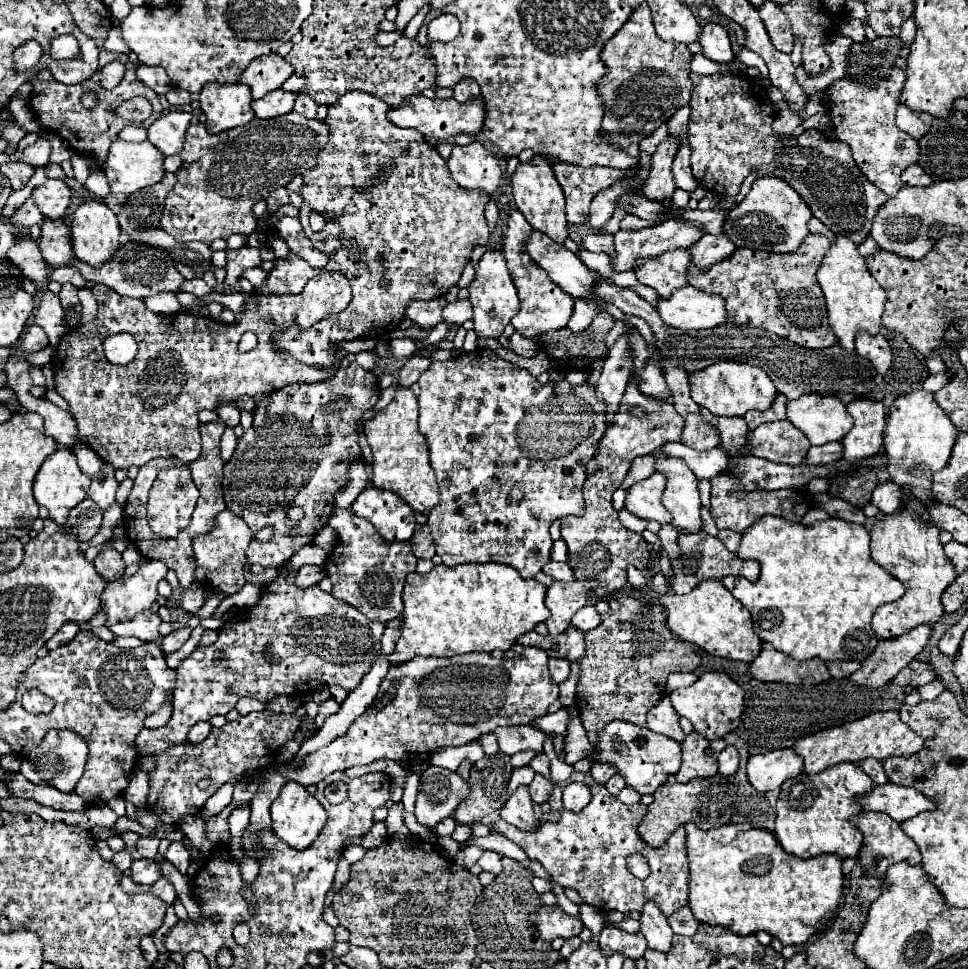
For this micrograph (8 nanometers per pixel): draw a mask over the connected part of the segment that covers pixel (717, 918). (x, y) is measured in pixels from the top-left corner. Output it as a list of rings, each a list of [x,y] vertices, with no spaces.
[[[687,823],[685,833],[691,869],[689,907],[697,921],[723,925],[739,935],[767,931],[782,945],[801,945],[818,932],[815,928],[820,922],[837,911],[843,895],[843,859],[833,853],[803,861],[785,853],[773,833],[743,831],[743,825],[733,823],[711,831]]]

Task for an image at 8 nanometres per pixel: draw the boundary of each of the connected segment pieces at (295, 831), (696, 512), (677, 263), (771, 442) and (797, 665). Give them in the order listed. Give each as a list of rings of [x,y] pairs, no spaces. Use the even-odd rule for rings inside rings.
[[[293,781],[293,783],[287,783],[281,789],[279,797],[273,801],[271,819],[273,819],[273,831],[281,841],[285,841],[293,849],[305,849],[317,839],[319,831],[325,827],[327,813],[321,807],[321,803],[313,795],[307,793],[307,789],[303,785]]]
[[[657,451],[655,469],[667,477],[663,505],[673,517],[671,525],[681,533],[695,533],[697,529],[703,529],[695,473],[691,473],[691,469],[683,461],[671,459],[661,451]]]
[[[687,249],[669,251],[647,261],[641,259],[635,267],[635,275],[639,283],[653,287],[659,297],[671,297],[675,289],[683,289],[687,285],[689,259]]]
[[[787,419],[759,425],[747,441],[749,455],[785,465],[799,465],[809,447],[809,439]]]
[[[763,643],[763,649],[749,665],[749,671],[759,681],[781,681],[793,685],[817,685],[831,677],[827,665],[819,657],[795,661],[767,643]]]

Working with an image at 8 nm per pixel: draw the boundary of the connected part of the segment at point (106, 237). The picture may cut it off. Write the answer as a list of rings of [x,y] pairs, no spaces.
[[[85,199],[71,217],[71,239],[77,259],[101,267],[121,241],[117,215],[101,199]]]

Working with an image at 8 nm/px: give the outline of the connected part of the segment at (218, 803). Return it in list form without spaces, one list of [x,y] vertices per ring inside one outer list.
[[[227,781],[221,789],[215,791],[215,795],[207,801],[207,805],[201,809],[203,811],[203,819],[209,819],[211,815],[221,813],[229,803],[231,803],[231,795],[233,795],[233,787],[237,781]]]

